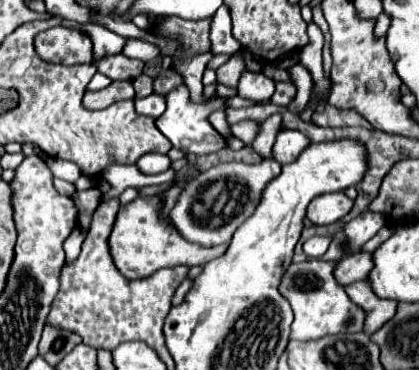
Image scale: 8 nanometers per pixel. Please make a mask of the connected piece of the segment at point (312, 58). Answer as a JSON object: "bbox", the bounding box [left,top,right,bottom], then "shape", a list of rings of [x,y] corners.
{"bbox":[299,22,329,98],"shape":[[[311,22],[309,28],[309,44],[299,52],[299,58],[301,58],[301,64],[305,64],[311,74],[313,74],[313,80],[317,84],[317,98],[321,98],[321,94],[327,90],[329,82],[323,78],[323,68],[321,68],[321,50],[323,50],[323,34],[321,30]]]}

